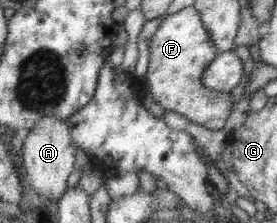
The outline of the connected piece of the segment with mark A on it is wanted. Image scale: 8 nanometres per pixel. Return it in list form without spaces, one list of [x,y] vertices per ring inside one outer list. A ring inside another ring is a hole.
[[[53,116],[42,117],[30,130],[22,132],[21,156],[24,159],[26,178],[31,189],[49,201],[57,201],[68,188],[68,177],[75,171],[75,151],[73,138],[65,122]]]

